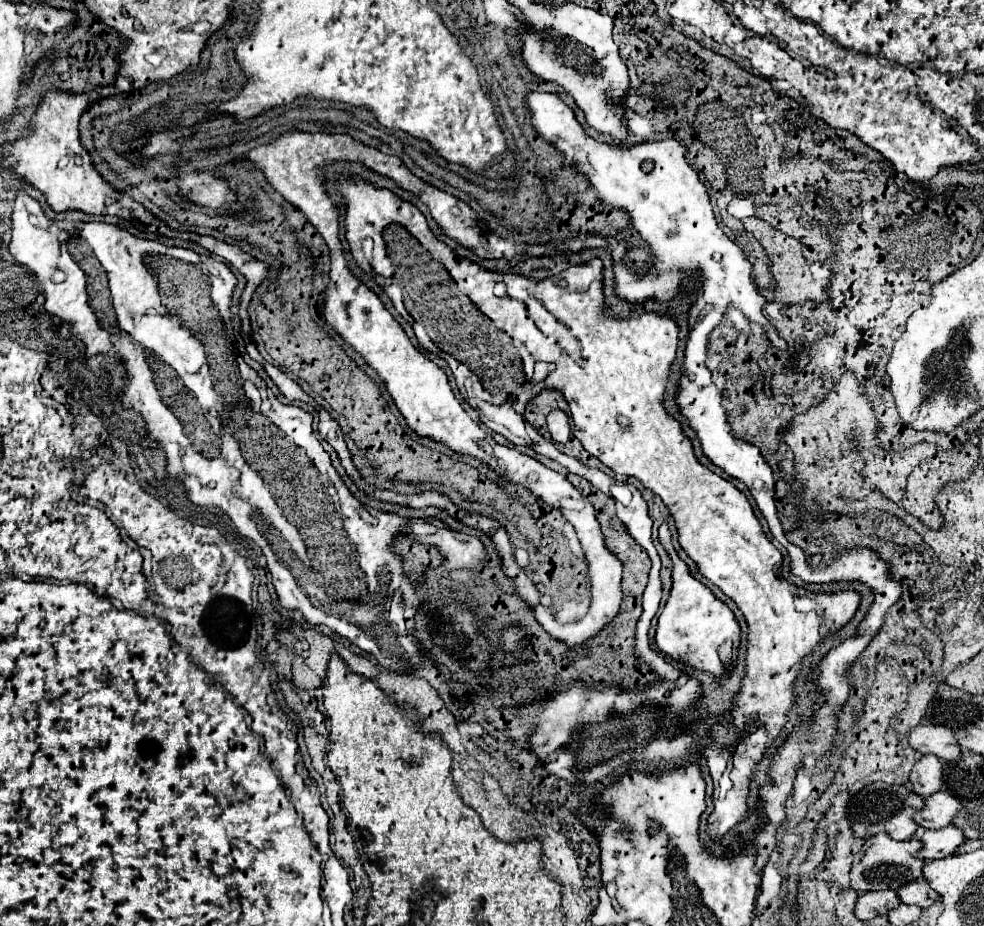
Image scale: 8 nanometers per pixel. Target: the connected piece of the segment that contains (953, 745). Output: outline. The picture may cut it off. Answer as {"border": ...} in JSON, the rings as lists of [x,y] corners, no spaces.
{"border":[[[917,726],[909,734],[909,744],[921,754],[935,754],[947,762],[961,758],[961,746],[945,726]]]}

